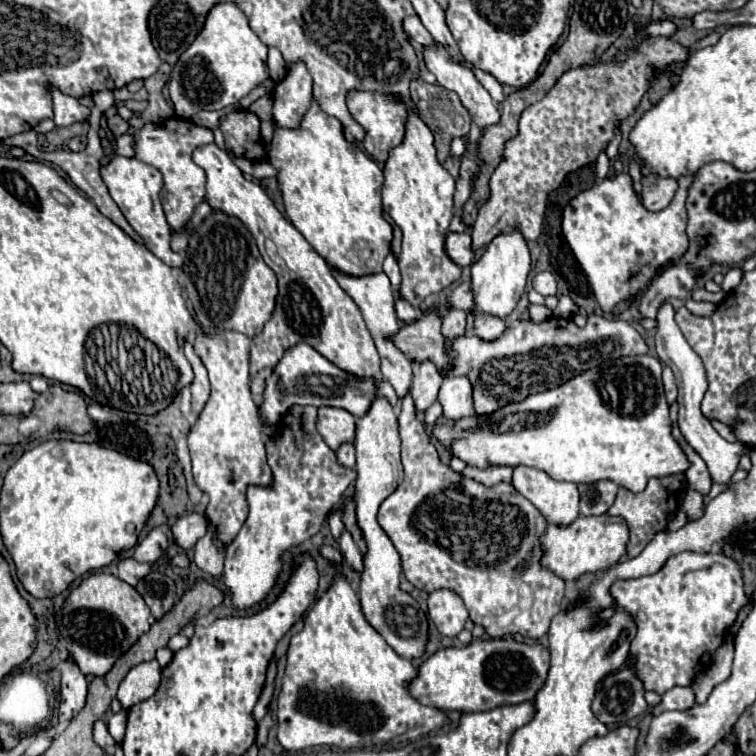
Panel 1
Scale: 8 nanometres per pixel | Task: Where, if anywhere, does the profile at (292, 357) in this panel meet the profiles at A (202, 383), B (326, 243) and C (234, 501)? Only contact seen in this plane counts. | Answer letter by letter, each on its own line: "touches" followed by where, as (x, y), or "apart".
A: apart
B: apart
C: touches (260, 415)

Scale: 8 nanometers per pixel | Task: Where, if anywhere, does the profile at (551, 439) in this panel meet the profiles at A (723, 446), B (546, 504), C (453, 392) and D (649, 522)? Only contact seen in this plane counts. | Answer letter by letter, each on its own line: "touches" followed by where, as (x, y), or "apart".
A: touches (659, 359)
B: touches (546, 473)
C: touches (463, 417)
D: touches (648, 481)

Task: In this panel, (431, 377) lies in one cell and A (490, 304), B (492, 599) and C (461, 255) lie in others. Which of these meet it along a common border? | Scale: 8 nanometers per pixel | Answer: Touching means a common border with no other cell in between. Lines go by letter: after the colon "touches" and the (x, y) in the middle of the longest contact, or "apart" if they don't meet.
A: apart
B: touches (413, 402)
C: apart

